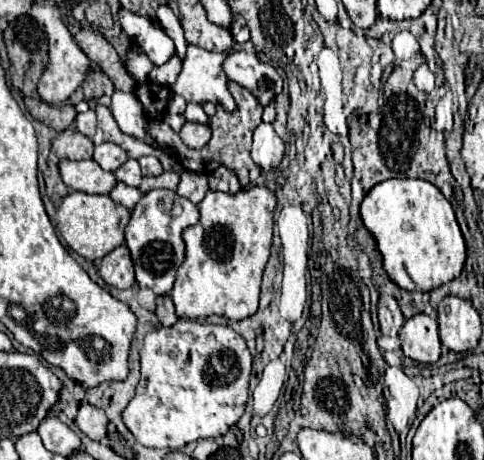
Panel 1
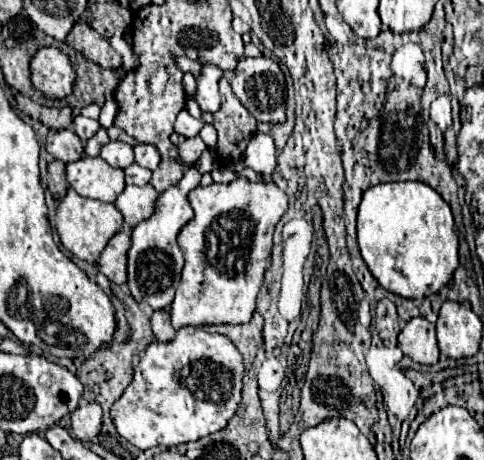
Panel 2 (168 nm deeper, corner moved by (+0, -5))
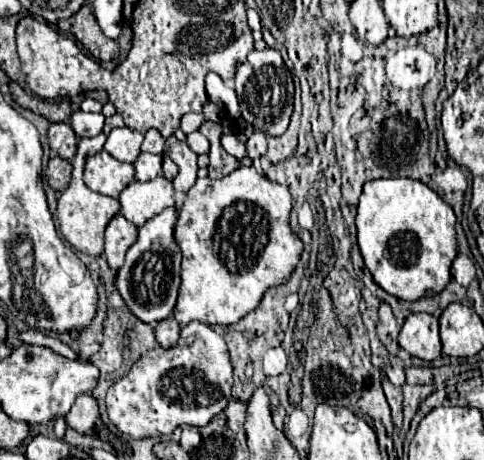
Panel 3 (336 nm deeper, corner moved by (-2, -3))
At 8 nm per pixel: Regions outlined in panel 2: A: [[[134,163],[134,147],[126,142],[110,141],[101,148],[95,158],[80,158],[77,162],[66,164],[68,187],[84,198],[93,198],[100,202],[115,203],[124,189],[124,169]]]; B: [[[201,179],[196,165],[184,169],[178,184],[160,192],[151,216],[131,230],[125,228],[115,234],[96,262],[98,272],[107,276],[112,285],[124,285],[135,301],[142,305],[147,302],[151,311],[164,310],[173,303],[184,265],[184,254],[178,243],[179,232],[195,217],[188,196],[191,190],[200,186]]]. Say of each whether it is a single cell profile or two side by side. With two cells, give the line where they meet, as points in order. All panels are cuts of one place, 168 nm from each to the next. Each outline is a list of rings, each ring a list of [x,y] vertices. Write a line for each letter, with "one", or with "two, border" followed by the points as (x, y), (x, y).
A: two, border (98, 156), (100, 155), (111, 166), (123, 169)
B: two, border (129, 230), (130, 245), (127, 252), (127, 277), (125, 285)

